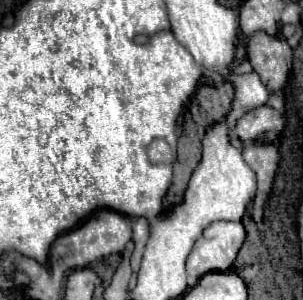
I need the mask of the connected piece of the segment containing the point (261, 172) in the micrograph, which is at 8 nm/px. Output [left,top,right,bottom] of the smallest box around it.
[244,145,278,223]

